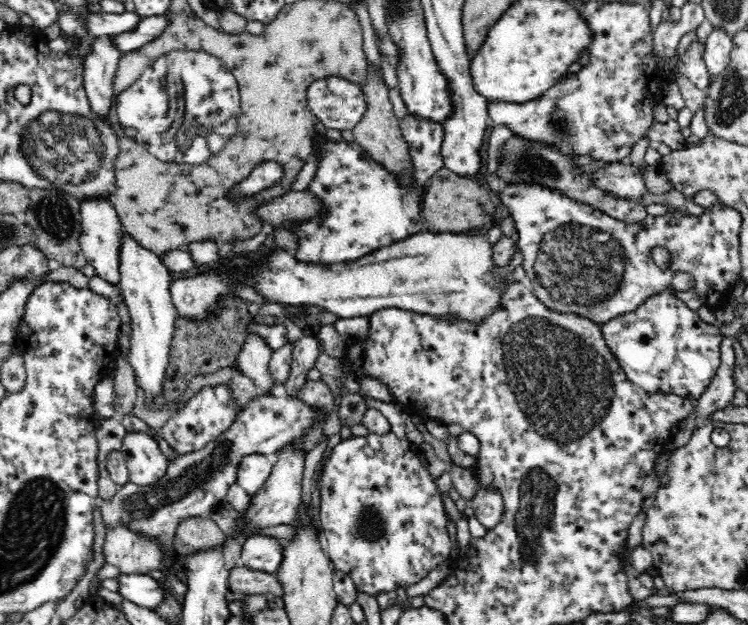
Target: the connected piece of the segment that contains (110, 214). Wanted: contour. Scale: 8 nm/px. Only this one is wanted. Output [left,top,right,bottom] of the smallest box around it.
[80,198,124,286]

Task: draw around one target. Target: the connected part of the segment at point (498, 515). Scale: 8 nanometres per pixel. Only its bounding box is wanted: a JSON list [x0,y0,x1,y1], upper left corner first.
[469,485,504,532]

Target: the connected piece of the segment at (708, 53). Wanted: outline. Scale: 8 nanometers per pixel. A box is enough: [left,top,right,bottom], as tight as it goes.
[704,28,732,79]

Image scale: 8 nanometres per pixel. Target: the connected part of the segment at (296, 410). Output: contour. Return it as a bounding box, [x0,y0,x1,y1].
[97,393,320,552]

